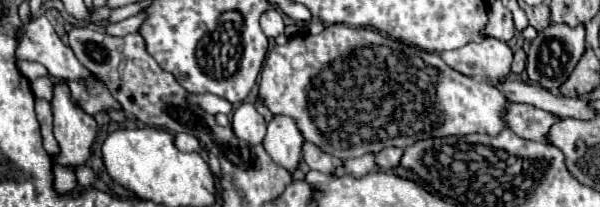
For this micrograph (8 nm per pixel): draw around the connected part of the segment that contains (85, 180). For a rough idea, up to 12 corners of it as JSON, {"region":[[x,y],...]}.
{"region":[[88,166],[76,171],[79,185],[88,188],[93,185],[95,174]]}

